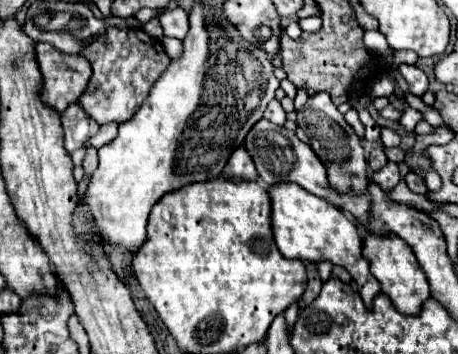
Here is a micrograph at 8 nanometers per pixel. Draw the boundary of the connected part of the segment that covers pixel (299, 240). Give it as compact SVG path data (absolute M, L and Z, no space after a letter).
M274 183L268 189L272 201L272 233L278 251L286 259L300 259L300 261L314 261L320 263L324 259L332 261L334 265L342 265L352 279L358 283L360 297L370 307L370 301L376 293L380 293L380 283L372 273L368 273L368 261L358 251L358 229L352 221L344 217L344 213L316 195L310 195L306 189L294 183Z

